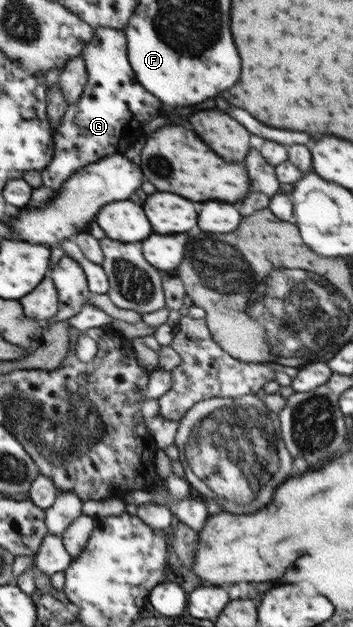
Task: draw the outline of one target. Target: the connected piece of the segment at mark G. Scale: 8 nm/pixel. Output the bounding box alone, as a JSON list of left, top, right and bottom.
[25,27,160,209]

